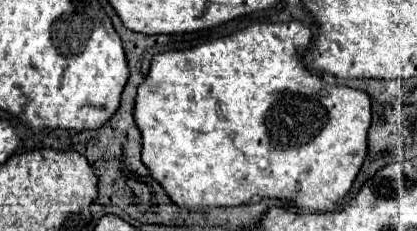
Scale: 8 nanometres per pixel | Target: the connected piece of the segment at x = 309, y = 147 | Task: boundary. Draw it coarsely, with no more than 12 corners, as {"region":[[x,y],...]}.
{"region":[[255,23],[163,51],[141,159],[179,207],[327,211],[371,99]]}

